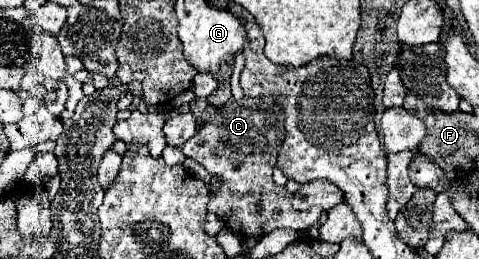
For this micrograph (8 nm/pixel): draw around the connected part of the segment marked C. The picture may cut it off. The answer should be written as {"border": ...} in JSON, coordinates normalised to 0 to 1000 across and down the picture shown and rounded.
{"border":[[[484,375],[459,421],[451,413],[451,436],[409,498],[388,560],[380,560],[388,606],[409,614],[459,699],[455,737],[434,776],[434,815],[455,830],[472,876],[505,915],[543,923],[580,876],[635,892],[672,830],[672,807],[618,815],[610,799],[610,745],[568,699],[568,653],[589,552],[593,444],[576,375]]]}

